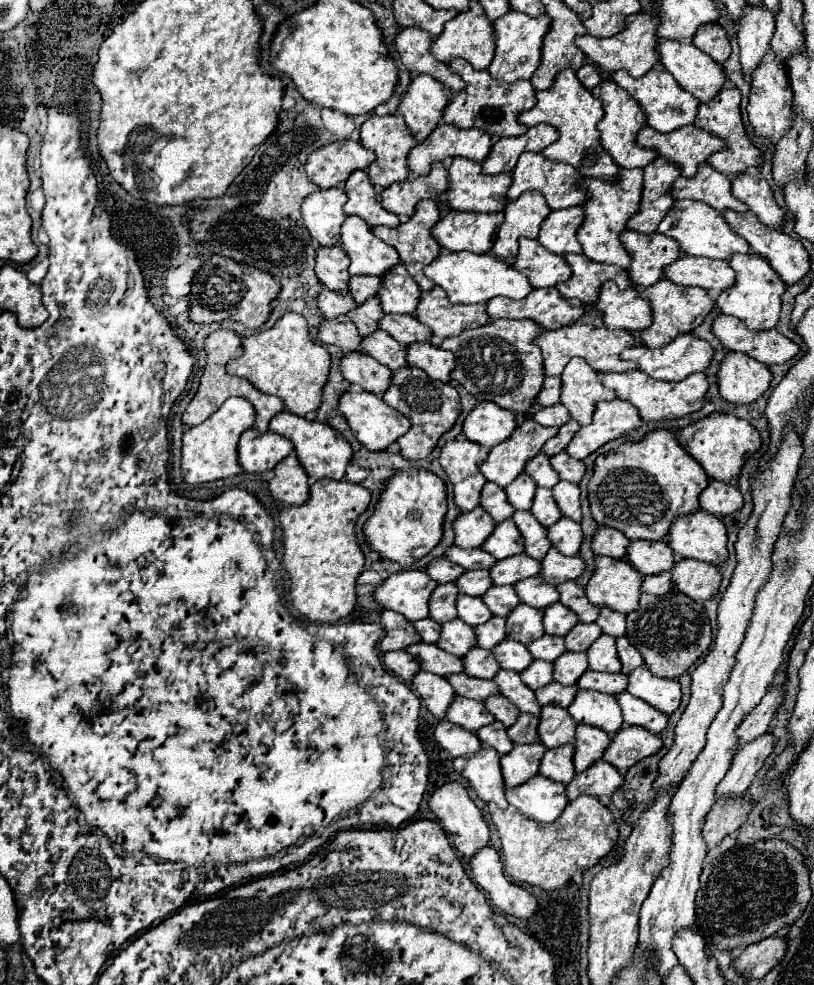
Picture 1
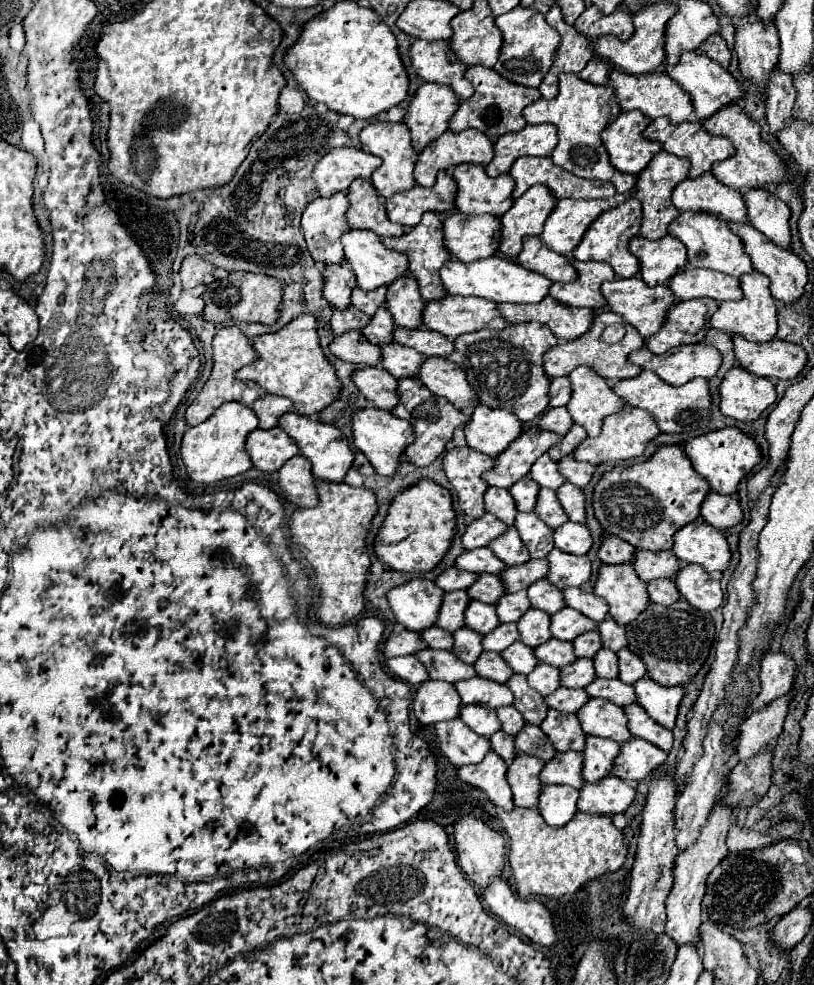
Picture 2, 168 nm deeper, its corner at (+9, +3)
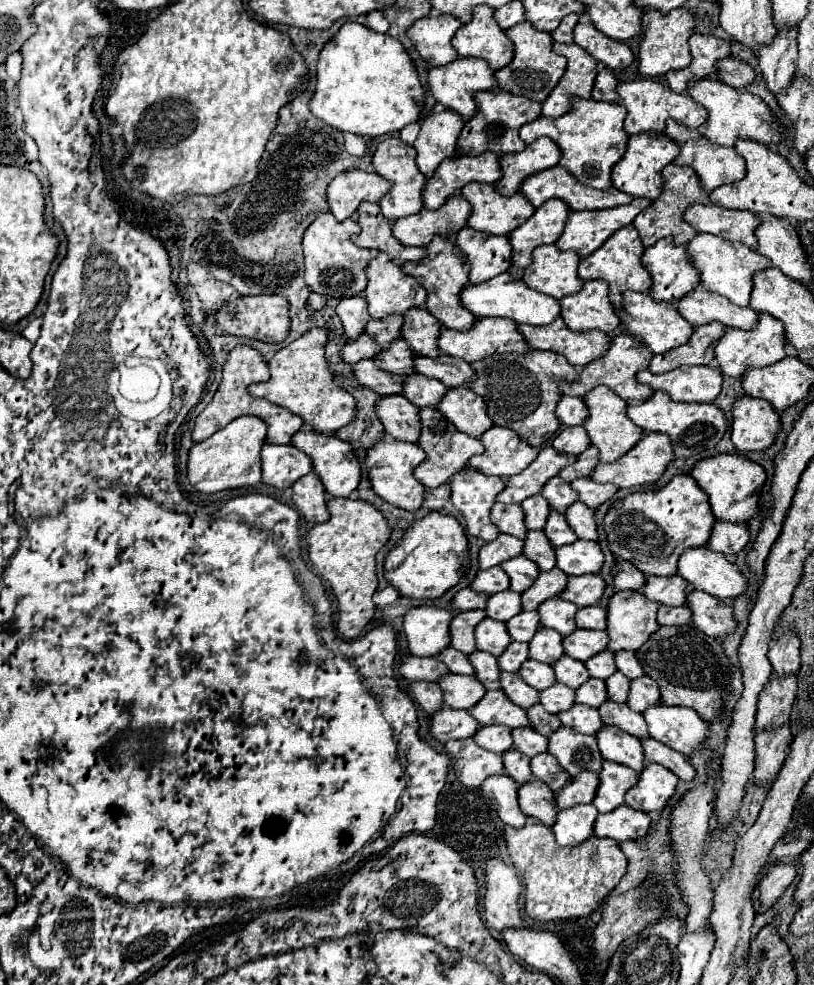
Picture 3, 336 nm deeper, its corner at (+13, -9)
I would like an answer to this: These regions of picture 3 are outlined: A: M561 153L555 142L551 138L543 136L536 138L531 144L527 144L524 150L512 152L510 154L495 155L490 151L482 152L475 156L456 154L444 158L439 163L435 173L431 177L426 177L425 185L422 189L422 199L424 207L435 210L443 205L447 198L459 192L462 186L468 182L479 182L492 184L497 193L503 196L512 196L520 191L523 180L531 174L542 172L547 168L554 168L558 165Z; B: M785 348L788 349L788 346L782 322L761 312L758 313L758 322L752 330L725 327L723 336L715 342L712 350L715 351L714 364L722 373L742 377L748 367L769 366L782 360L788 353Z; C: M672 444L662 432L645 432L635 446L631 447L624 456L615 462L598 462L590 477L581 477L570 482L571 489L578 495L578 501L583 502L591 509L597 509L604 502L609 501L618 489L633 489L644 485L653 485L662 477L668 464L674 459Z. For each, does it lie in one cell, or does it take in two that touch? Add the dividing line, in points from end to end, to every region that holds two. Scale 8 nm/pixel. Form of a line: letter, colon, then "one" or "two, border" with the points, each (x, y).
A: two, border (500, 155), (498, 162), (501, 175), (494, 184)
B: one
C: two, border (589, 477), (594, 481), (613, 483), (618, 488)

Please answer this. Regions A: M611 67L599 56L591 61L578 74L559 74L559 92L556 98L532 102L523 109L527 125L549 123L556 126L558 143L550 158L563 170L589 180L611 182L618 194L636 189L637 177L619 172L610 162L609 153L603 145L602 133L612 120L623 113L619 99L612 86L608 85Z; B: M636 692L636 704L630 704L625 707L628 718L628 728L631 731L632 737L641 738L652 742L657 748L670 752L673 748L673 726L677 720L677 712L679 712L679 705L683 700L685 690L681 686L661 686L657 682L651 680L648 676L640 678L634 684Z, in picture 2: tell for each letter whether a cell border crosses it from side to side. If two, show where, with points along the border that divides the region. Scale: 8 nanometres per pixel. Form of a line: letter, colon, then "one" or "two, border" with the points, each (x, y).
A: two, border (575, 74), (590, 83), (607, 85)
B: two, border (636, 704), (659, 724), (670, 730)

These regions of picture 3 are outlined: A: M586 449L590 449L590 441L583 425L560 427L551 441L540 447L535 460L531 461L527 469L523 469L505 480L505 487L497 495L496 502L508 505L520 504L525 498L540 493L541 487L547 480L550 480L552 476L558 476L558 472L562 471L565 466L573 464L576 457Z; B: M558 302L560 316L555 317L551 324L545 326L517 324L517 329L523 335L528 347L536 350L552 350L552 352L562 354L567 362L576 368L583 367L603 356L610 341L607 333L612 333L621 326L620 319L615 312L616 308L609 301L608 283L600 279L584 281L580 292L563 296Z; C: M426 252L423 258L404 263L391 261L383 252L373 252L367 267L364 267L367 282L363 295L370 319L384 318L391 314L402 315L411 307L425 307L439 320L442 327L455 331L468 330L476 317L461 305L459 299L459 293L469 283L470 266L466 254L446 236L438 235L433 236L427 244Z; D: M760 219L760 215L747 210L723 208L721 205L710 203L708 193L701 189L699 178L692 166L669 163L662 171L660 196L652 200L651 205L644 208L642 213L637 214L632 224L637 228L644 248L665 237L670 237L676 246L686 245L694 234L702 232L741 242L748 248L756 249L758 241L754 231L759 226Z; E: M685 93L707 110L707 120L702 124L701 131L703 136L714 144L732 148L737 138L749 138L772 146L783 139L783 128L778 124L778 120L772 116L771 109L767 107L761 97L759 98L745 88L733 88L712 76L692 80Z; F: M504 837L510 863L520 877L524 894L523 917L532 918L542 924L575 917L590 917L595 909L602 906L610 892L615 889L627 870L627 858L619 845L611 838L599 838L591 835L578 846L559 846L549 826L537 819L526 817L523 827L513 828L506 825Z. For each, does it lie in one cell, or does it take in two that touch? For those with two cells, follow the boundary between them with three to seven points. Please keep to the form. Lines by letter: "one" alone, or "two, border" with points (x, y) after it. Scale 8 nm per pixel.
A: two, border (547, 444), (552, 445), (560, 452), (571, 454), (575, 457)
B: two, border (560, 314), (562, 320), (573, 330), (582, 331), (594, 328), (606, 333)
C: two, border (399, 263), (400, 269), (404, 273), (412, 275), (425, 290), (424, 306)
D: two, border (709, 203), (692, 203), (682, 213), (682, 217), (696, 232)
E: one
F: one

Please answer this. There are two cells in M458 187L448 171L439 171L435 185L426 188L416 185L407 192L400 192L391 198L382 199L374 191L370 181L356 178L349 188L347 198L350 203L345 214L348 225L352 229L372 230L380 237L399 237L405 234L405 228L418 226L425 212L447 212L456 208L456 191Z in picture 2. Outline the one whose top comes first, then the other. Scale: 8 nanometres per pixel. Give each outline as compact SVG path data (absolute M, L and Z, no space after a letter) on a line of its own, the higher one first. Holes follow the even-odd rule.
M439 171L435 185L426 188L416 185L407 192L400 192L385 199L387 217L394 224L401 224L409 228L418 226L425 212L447 212L456 208L456 191L458 187L448 171Z
M356 178L349 188L350 203L345 214L352 229L372 230L380 237L399 237L405 234L401 224L394 224L387 217L385 200L374 191L370 181Z

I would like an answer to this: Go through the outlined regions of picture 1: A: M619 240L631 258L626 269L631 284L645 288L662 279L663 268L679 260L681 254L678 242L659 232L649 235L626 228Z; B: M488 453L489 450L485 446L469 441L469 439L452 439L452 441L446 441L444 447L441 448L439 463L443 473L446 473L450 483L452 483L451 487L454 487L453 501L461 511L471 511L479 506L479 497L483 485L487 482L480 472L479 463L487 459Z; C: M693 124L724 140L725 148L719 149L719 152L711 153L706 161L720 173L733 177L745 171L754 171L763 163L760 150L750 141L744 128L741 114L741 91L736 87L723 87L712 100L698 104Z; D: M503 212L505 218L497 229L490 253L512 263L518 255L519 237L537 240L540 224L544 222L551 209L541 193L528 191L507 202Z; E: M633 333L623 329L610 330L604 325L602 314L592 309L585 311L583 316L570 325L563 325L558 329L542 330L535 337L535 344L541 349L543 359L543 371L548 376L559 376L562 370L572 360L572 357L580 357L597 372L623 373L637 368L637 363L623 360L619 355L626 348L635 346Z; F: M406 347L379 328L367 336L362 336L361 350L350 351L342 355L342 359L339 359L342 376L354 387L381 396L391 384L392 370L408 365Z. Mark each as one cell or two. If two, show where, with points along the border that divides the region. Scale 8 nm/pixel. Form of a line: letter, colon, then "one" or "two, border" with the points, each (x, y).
A: one
B: one
C: one
D: one
E: one
F: two, border (361, 351), (373, 356), (391, 370)

